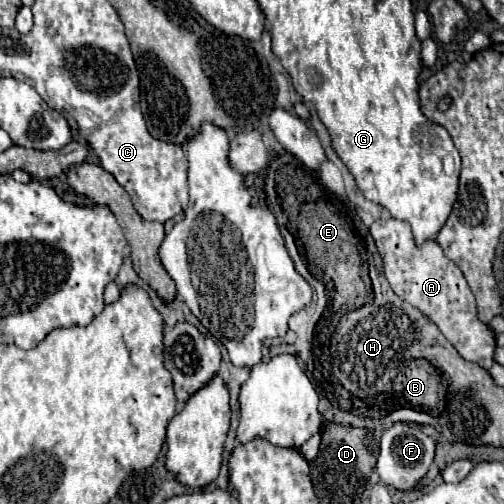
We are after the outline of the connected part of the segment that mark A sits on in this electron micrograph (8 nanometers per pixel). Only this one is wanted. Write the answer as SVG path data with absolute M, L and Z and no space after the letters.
M392 216L378 218L370 226L370 234L382 256L386 280L390 282L392 290L402 300L410 302L422 314L426 314L440 328L440 332L454 344L462 358L476 362L478 366L488 370L494 364L494 332L486 324L478 322L476 300L470 292L470 286L464 280L462 270L444 256L442 248L434 240L416 246L410 224L406 220L396 220Z

